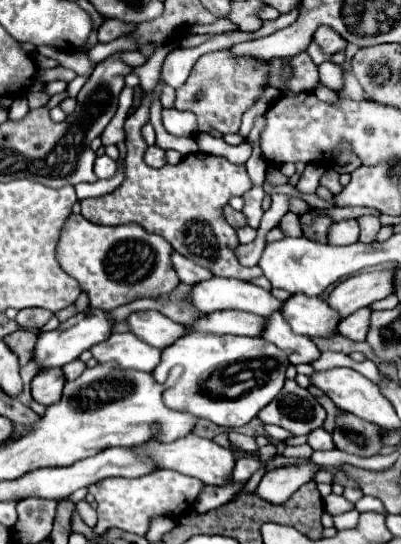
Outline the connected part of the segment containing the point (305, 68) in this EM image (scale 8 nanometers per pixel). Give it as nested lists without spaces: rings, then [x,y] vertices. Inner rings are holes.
[[[301,52],[299,56],[287,58],[287,60],[293,64],[293,78],[289,78],[285,82],[289,86],[289,90],[293,94],[311,92],[317,86],[319,76],[317,76],[317,66],[311,62],[311,58],[307,56],[307,52]]]

